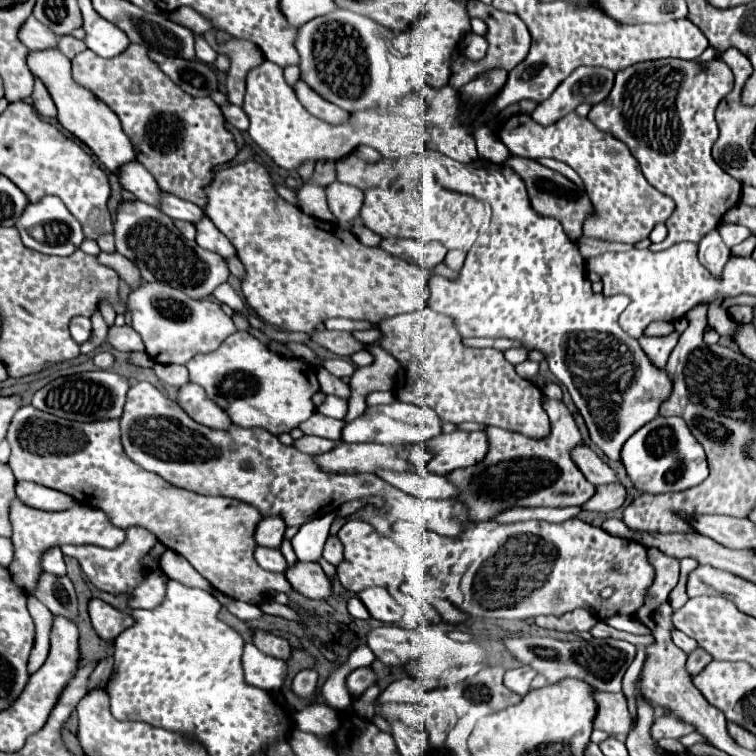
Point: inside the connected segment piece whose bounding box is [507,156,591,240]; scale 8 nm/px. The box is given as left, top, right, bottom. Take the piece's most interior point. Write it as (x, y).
(551, 194)

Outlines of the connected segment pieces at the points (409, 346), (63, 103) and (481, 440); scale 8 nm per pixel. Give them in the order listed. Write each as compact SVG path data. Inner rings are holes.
M423 306L413 314L399 314L393 318L385 318L379 324L379 330L381 330L381 338L377 340L377 346L389 352L401 366L399 378L393 388L397 400L417 406L429 406L445 422L453 422L453 424L483 422L487 426L499 426L505 430L521 432L529 438L543 438L549 434L549 418L541 406L541 398L543 398L541 388L531 380L521 378L515 372L515 366L505 360L501 350L465 346L451 316L435 312L429 306Z
M57 48L35 50L35 52L29 52L27 66L29 66L31 74L35 78L39 78L45 84L47 92L51 94L51 98L53 98L57 110L59 110L59 114L57 114L59 124L67 132L71 132L75 138L85 142L109 172L117 172L119 166L127 164L129 160L135 160L133 146L131 146L127 134L123 132L117 114L111 108L107 108L107 104L101 102L93 92L85 90L83 86L79 86L73 80L71 60L67 56L63 56Z
M457 430L453 434L441 434L439 438L431 440L429 446L435 450L429 470L435 474L449 474L457 468L475 466L489 452L489 440L483 432Z

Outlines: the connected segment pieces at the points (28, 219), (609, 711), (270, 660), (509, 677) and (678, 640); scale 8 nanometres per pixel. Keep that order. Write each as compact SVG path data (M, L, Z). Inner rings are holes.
M43 196L39 202L29 204L23 210L21 218L17 220L15 228L19 230L21 240L27 248L37 250L41 254L49 254L49 256L71 256L85 240L85 234L81 230L79 220L55 196Z
M595 692L597 714L593 720L593 728L607 732L609 736L627 734L631 730L631 714L627 710L627 702L623 692L609 694L609 692Z
M251 642L245 644L241 664L245 672L245 682L269 692L277 692L287 674L287 666L283 660L263 654Z
M519 666L519 668L511 668L505 672L505 686L521 696L525 696L529 692L529 684L531 680L537 676L537 672L529 666Z
M673 630L673 632L671 632L671 640L673 640L683 652L691 652L691 650L697 646L697 642L695 642L693 638L685 636L685 634L679 632L679 630Z

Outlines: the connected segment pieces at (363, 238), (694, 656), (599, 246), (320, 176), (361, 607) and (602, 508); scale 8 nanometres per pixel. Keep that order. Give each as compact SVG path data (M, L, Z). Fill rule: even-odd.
M353 226L351 232L359 238L359 242L363 242L363 244L367 244L367 246L377 246L377 244L381 242L381 238L379 238L375 232L367 230L365 226Z
M695 648L691 654L689 654L689 658L687 658L687 672L689 674L697 674L699 670L703 670L703 666L707 666L707 662L711 662L713 658L711 658L711 654L707 654L707 650L703 650L703 648Z
M581 236L577 242L577 248L581 252L581 256L587 260L603 254L603 252L625 252L625 250L631 250L633 246L629 244L622 244L617 242L607 242L607 240L593 240L593 238L587 238L587 236Z
M319 160L317 164L315 164L315 172L311 174L311 178L309 178L313 184L317 184L317 186L327 186L327 184L331 184L333 180L335 180L335 164L333 162L323 162L323 160Z
M358 596L351 598L347 602L347 609L349 613L357 618L357 619L368 619L370 618L370 614L365 607L365 605L361 602Z
M621 484L615 486L599 486L595 498L585 502L583 510L597 510L597 512L613 512L625 502L627 490Z

